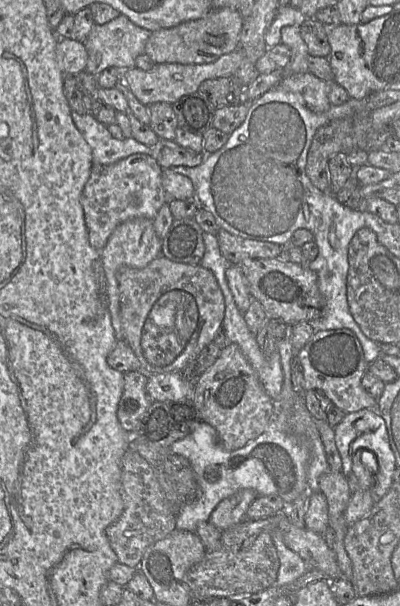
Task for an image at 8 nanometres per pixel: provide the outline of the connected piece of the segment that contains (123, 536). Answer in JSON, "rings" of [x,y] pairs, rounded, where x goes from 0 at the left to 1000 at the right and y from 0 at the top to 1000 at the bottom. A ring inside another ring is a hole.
{"rings":[[[315,743],[303,776],[310,840],[303,851],[268,870],[265,883],[293,916],[293,927],[345,939],[363,908],[440,873],[440,851],[378,767],[340,743]]]}

